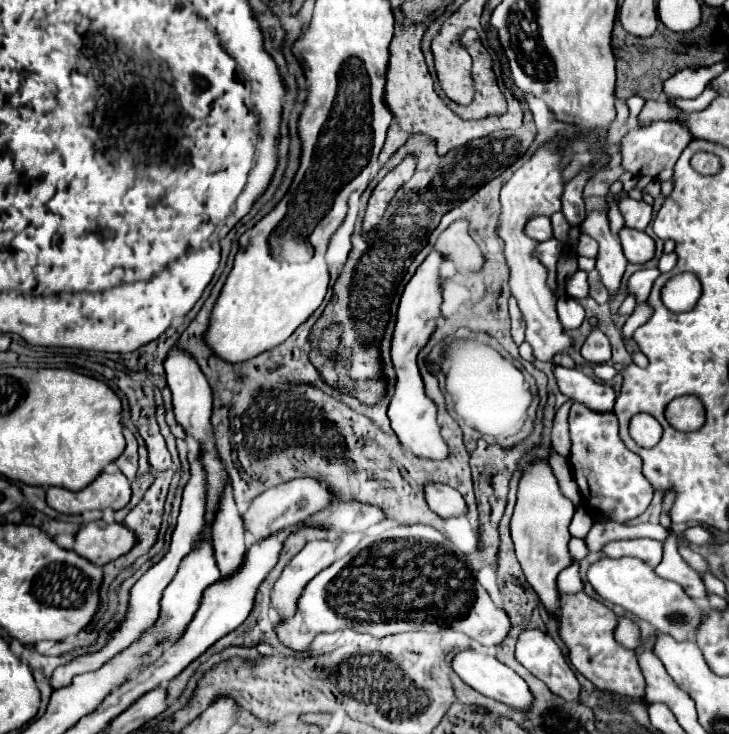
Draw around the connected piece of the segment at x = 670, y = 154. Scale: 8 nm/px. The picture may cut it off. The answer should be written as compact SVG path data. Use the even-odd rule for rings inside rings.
M658 122L650 126L636 126L622 138L622 166L632 172L634 176L652 176L658 182L672 180L674 176L674 164L680 158L686 144L690 144L692 136L682 128L678 122Z

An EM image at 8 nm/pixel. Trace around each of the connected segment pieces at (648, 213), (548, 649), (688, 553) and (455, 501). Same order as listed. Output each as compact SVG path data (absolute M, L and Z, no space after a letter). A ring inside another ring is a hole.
M624 198L624 200L620 200L620 210L622 210L622 216L624 216L628 228L644 230L648 226L648 222L652 220L652 206L646 204L644 200Z
M524 630L516 642L516 660L560 698L580 698L580 682L574 670L546 632Z
M680 546L680 556L682 556L696 572L704 572L704 570L706 570L706 560L704 560L700 554L692 552L688 546Z
M428 482L424 488L424 494L426 494L426 504L430 506L430 510L442 518L466 512L466 502L462 500L460 492L456 492L448 484Z

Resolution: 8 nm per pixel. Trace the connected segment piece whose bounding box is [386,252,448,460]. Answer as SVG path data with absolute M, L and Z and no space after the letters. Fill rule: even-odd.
M430 252L426 260L418 266L416 274L410 278L410 282L406 284L400 296L398 312L396 312L396 326L392 334L392 348L390 348L390 358L396 372L396 384L394 384L394 392L390 396L390 404L386 410L390 418L390 426L394 434L398 436L400 444L406 446L416 456L434 458L434 460L446 458L448 446L440 436L440 426L436 422L436 404L424 392L424 382L418 372L416 356L426 346L430 334L436 328L436 318L440 316L442 290L440 290L438 268L442 262L444 260L442 256L438 256L438 252Z

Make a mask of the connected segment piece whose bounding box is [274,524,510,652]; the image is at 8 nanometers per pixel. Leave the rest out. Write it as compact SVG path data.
M424 524L366 536L350 554L306 584L298 598L296 616L274 622L274 630L282 644L298 652L306 650L318 632L334 632L340 624L356 626L358 632L372 636L386 636L404 630L426 630L428 622L464 632L482 646L496 646L506 638L510 620L492 602L464 558L446 536Z

